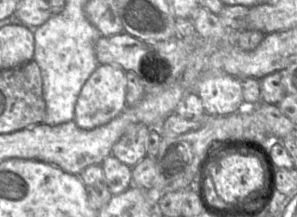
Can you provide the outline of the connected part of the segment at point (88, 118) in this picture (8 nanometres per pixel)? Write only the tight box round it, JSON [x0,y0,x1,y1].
[74,64,126,130]

